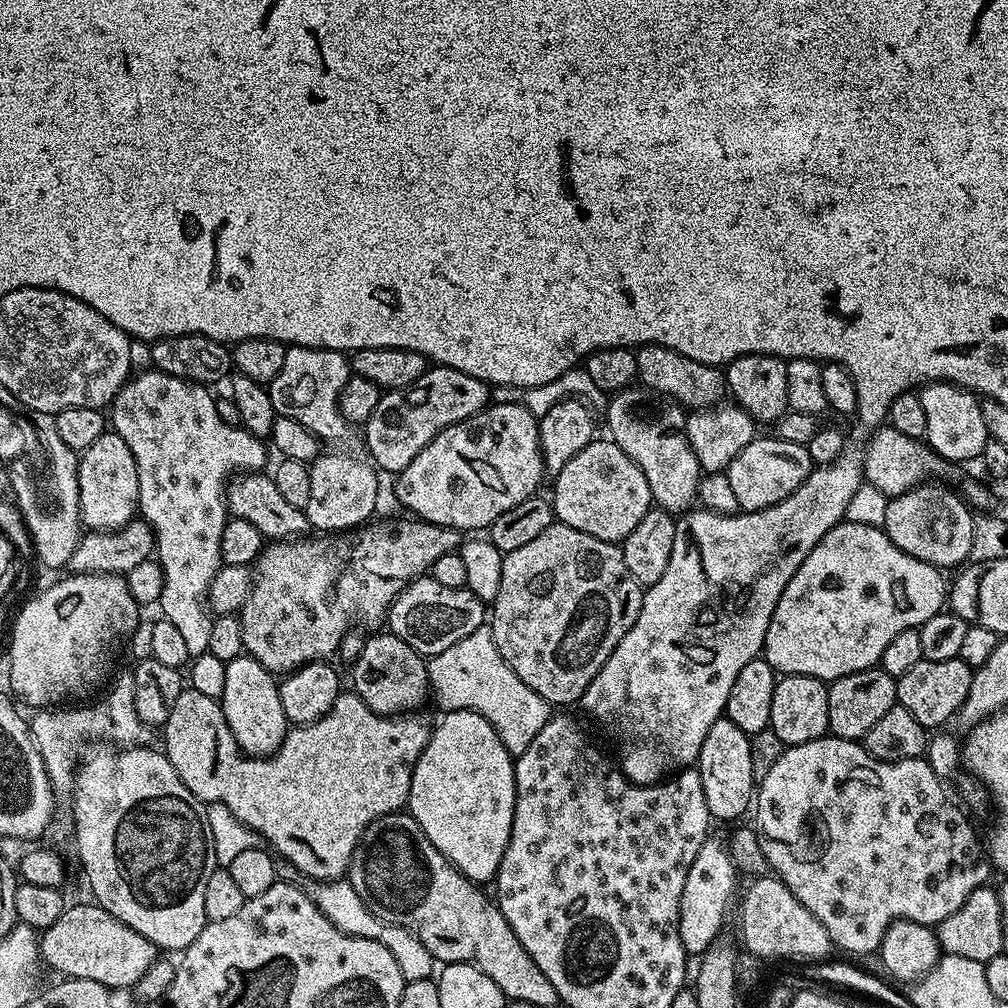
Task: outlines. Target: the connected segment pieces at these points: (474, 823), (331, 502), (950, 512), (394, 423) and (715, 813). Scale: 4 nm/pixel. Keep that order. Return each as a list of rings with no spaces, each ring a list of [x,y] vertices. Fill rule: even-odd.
[[[450,711],[433,727],[410,778],[407,811],[422,826],[423,833],[436,849],[477,886],[495,881],[502,854],[509,844],[516,805],[516,772],[514,757],[506,750],[497,731],[476,711]]]
[[[328,452],[316,457],[310,464],[310,502],[303,512],[309,529],[320,534],[351,532],[371,521],[380,500],[380,480],[377,469],[367,459],[347,456],[344,452]]]
[[[925,482],[889,499],[884,533],[910,558],[918,558],[941,570],[956,570],[972,555],[974,512],[965,497],[940,482]]]
[[[443,366],[429,367],[428,371],[422,374],[422,378],[418,378],[410,386],[388,390],[381,395],[380,400],[374,407],[373,413],[362,424],[364,444],[368,447],[369,452],[367,455],[370,457],[371,463],[381,473],[392,472],[391,474],[398,474],[402,470],[406,470],[406,466],[410,466],[412,459],[443,428],[448,428],[451,424],[457,424],[458,421],[465,420],[471,416],[477,416],[481,410],[488,407],[489,403],[490,388],[484,381],[474,378],[470,374],[462,374],[462,370],[454,370],[453,368]]]
[[[718,719],[710,726],[710,734],[702,742],[698,771],[706,794],[708,815],[713,821],[736,820],[754,804],[754,781],[750,770],[750,736],[738,730],[734,722]]]

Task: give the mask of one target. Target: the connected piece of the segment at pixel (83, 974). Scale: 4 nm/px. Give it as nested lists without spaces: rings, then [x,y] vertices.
[[[87,903],[65,907],[58,922],[43,929],[39,937],[40,960],[48,963],[54,971],[61,972],[59,975],[64,978],[86,978],[110,990],[135,989],[138,978],[142,978],[142,974],[146,974],[158,959],[158,949],[142,938],[138,930],[130,930],[130,926],[118,922],[114,914],[99,904]]]

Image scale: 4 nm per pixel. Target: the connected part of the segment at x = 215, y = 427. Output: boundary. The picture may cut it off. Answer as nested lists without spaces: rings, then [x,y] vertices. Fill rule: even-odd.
[[[137,371],[112,399],[110,428],[119,434],[126,446],[130,446],[130,454],[134,454],[138,466],[138,512],[152,527],[156,539],[154,559],[162,566],[164,575],[159,611],[164,611],[161,612],[163,619],[180,631],[195,658],[210,646],[210,626],[214,616],[208,606],[208,591],[210,582],[214,582],[214,574],[218,574],[222,566],[222,530],[230,519],[226,485],[237,473],[260,472],[268,460],[269,449],[261,437],[240,424],[222,422],[216,409],[217,397],[211,396],[205,385],[166,372],[147,371]]]

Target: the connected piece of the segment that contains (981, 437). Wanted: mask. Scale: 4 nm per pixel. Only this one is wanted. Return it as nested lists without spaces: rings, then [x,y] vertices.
[[[933,380],[919,389],[922,411],[926,414],[926,430],[923,439],[932,451],[949,462],[956,460],[979,461],[988,441],[986,422],[982,419],[982,406],[975,392],[947,384],[945,380]]]

